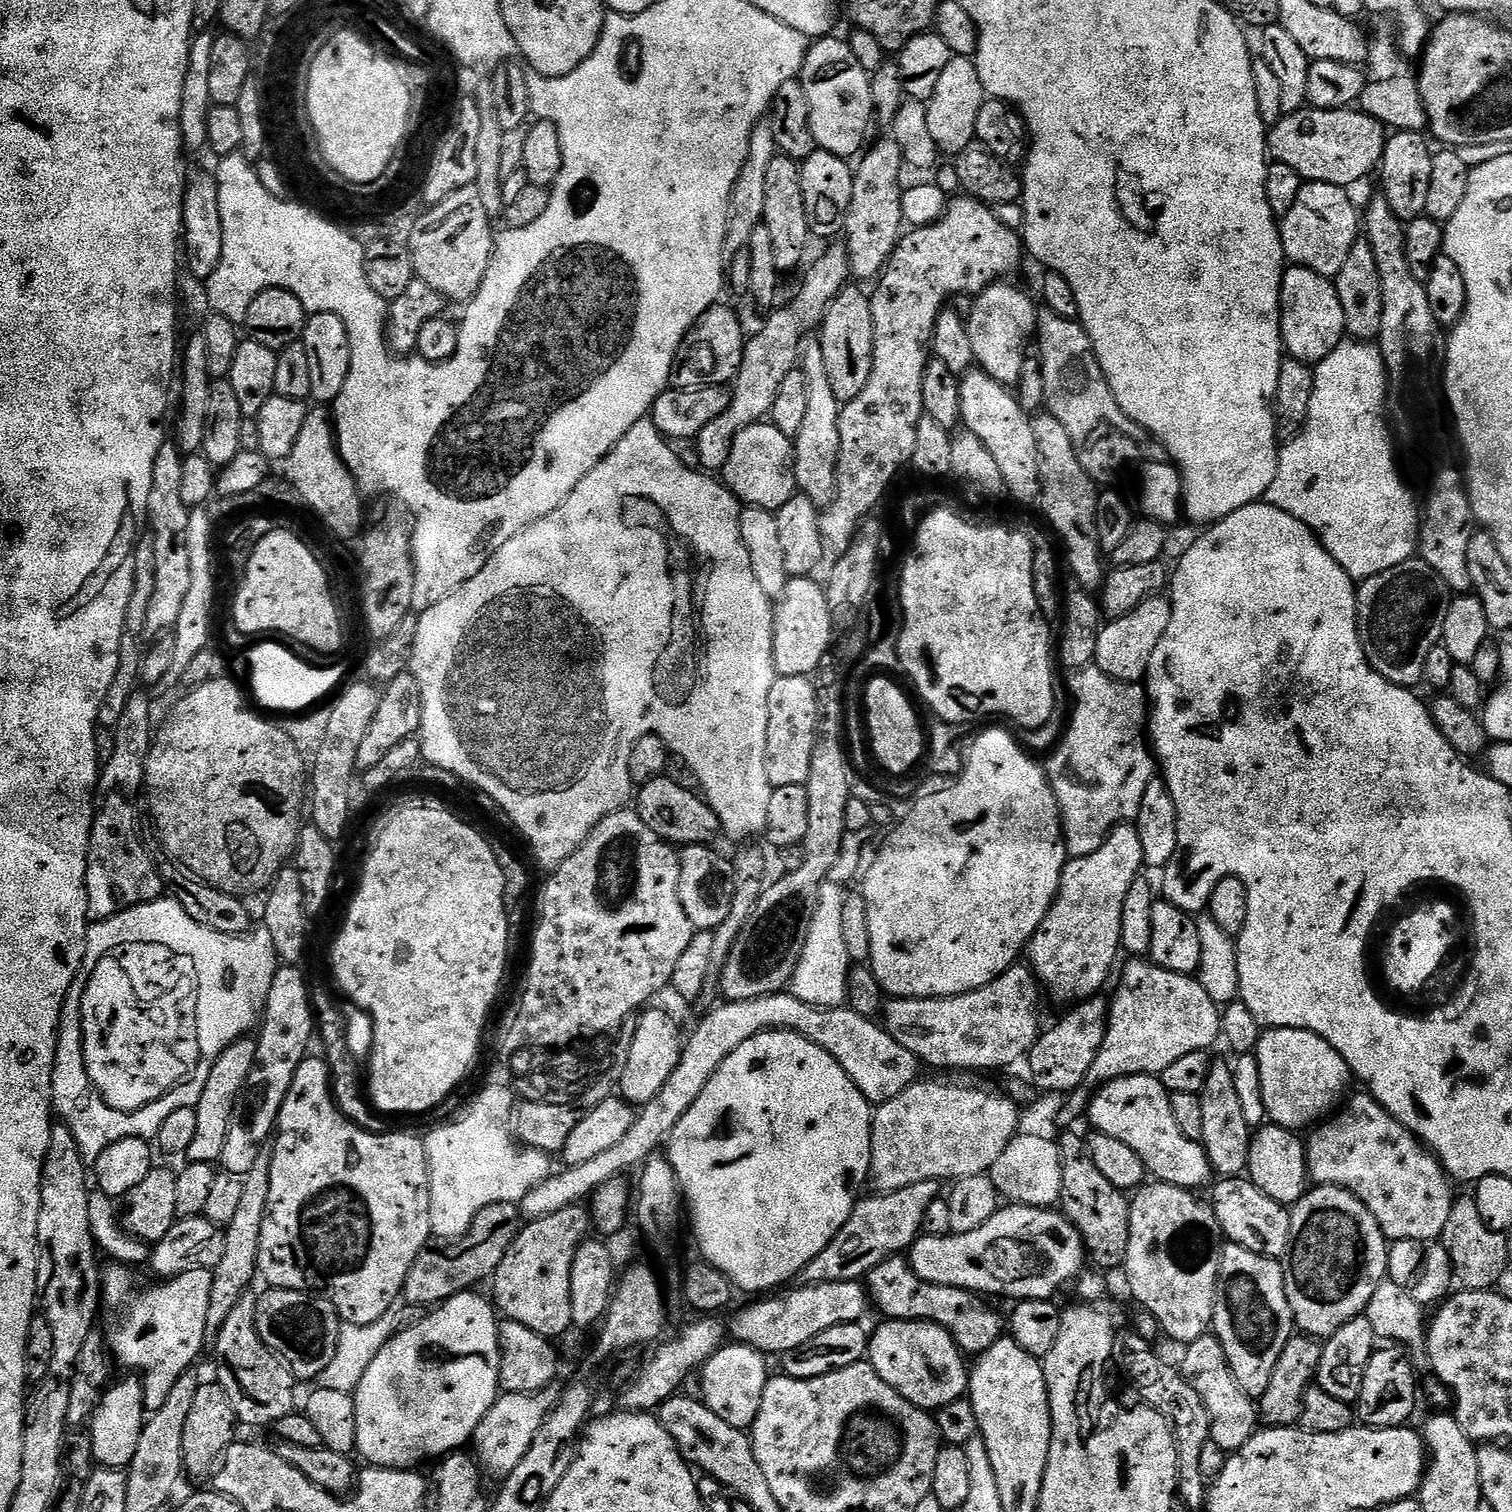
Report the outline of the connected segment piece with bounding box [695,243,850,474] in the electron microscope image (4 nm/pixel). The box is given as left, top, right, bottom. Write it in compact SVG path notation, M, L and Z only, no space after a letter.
M840 243L834 245L833 248L826 249L808 269L806 268L803 269L803 272L805 271L804 281L801 282L800 289L796 292L796 297L785 308L780 308L777 312L770 313L768 321L753 336L751 333L747 337L742 366L736 371L735 381L730 388L732 394L730 406L721 416L714 418L714 422L702 426L702 430L696 435L697 462L705 473L723 473L726 466L726 458L730 458L732 440L735 436L746 426L761 423L771 413L774 402L776 401L776 395L786 378L786 374L790 374L797 367L796 355L800 352L800 343L803 342L804 335L807 332L815 333L819 329L820 325L824 322L825 310L832 305L832 299L849 283L850 269L848 266L847 247L843 243Z

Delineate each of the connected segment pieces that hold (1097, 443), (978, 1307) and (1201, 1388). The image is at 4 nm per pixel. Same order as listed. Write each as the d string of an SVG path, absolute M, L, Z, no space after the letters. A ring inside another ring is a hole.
M1047 310L1041 311L1036 321L1034 340L1037 345L1040 343L1038 359L1042 370L1046 411L1058 418L1062 426L1066 426L1066 431L1070 433L1070 442L1074 442L1078 462L1082 462L1082 470L1086 470L1091 480L1095 480L1097 485L1108 486L1127 464L1139 466L1145 462L1165 459L1164 447L1153 438L1152 433L1147 432L1138 422L1134 422L1134 418L1130 418L1130 414L1126 414L1126 410L1118 406L1118 398L1114 398L1102 366L1094 354L1088 331L1081 324L1076 320L1058 318L1058 314Z
M897 1254L888 1260L884 1260L874 1270L868 1273L866 1277L866 1291L868 1299L881 1312L881 1317L890 1320L923 1320L930 1324L942 1326L952 1335L952 1341L960 1348L960 1351L969 1357L975 1358L981 1356L994 1342L1002 1339L1002 1333L1005 1331L1006 1324L994 1309L990 1308L977 1293L967 1292L965 1288L951 1288L941 1284L927 1284L925 1280L920 1280L912 1273L911 1267L903 1255Z
M1214 1334L1198 1338L1193 1344L1183 1349L1184 1357L1178 1360L1180 1373L1198 1390L1198 1398L1206 1406L1210 1414L1210 1434L1214 1442L1221 1447L1225 1454L1237 1452L1258 1430L1258 1408L1253 1397L1248 1396L1238 1386L1230 1366L1226 1362L1226 1350L1222 1350L1222 1342Z

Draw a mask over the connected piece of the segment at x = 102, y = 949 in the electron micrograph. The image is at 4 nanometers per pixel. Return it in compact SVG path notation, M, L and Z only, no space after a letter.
M171 898L139 904L111 916L108 920L97 920L89 927L88 944L84 947L84 961L70 986L68 997L64 999L64 1010L56 1042L56 1065L52 1067L52 1103L55 1115L67 1124L74 1134L78 1150L85 1161L95 1162L102 1154L102 1150L106 1150L106 1146L122 1138L131 1136L154 1138L162 1122L166 1122L166 1118L170 1118L174 1110L196 1107L198 1098L202 1098L206 1078L210 1078L210 1070L222 1054L222 1050L226 1050L245 1034L251 1033L248 1032L251 1028L253 1031L262 1012L262 1001L270 990L270 982L277 967L278 961L272 939L263 926L257 927L257 932L252 930L238 936L222 934L218 930L210 930L194 922L194 918L190 918L190 914L182 910L180 903Z

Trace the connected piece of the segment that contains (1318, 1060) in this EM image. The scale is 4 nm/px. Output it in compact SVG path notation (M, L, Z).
M1267 1029L1260 1037L1254 1059L1260 1071L1260 1096L1268 1111L1267 1119L1273 1124L1301 1130L1307 1124L1315 1125L1323 1121L1345 1099L1344 1087L1350 1081L1347 1062L1342 1054L1338 1054L1338 1050L1334 1050L1334 1046L1330 1046L1328 1040L1323 1040L1310 1030Z

